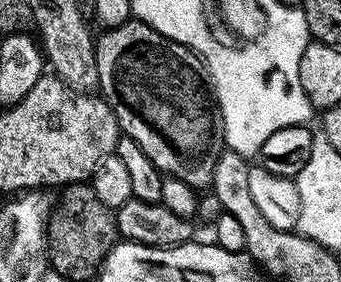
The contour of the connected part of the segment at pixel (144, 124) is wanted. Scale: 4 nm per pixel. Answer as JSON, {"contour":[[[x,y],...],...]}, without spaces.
{"contour":[[[134,17],[104,30],[102,34],[95,39],[97,87],[102,98],[111,104],[120,132],[126,138],[137,141],[137,145],[145,149],[145,157],[149,157],[149,161],[153,161],[164,176],[185,181],[185,185],[196,189],[210,188],[213,169],[225,140],[221,134],[219,109],[203,60],[185,45],[165,38],[148,23]]]}

